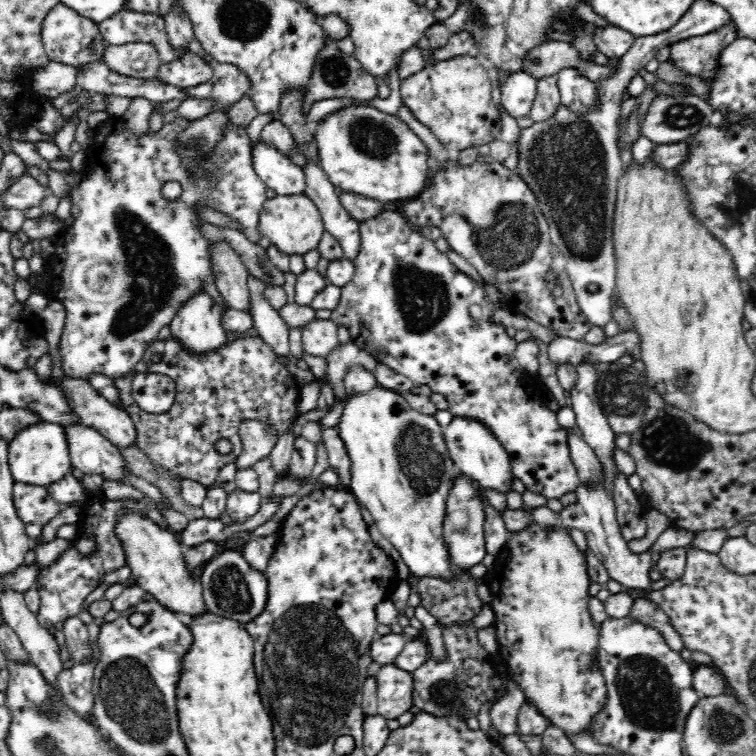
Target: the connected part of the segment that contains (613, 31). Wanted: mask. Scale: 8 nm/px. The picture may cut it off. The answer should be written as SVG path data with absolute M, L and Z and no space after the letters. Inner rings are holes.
M592 24L595 44L598 51L605 54L608 59L620 58L634 45L635 38L626 30L617 28L612 24L601 28Z

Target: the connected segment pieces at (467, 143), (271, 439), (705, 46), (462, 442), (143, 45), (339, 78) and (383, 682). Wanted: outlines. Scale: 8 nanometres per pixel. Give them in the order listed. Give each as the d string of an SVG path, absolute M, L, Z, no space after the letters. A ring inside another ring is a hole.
M460 55L428 65L402 80L400 94L403 104L452 154L500 139L502 124L492 101L492 82L475 57Z
M250 418L238 420L238 434L244 446L236 458L238 470L251 467L258 460L266 458L279 439L274 427L270 427L268 423L264 426L262 421Z
M735 24L724 25L713 32L676 42L671 46L670 60L685 74L698 76L709 85L716 78L720 52L738 38Z
M453 415L443 431L450 456L463 475L474 479L482 490L494 489L505 495L512 492L515 476L512 472L510 457L488 427L484 427L482 423L470 417Z
M132 42L124 45L110 45L102 60L121 76L150 79L158 77L160 61L158 50L148 42Z
M329 43L320 50L320 56L315 60L314 72L308 82L308 91L304 96L302 113L307 116L314 102L324 98L348 98L355 101L377 98L378 80L372 77L354 55L344 54L334 43Z
M392 664L382 665L375 675L377 686L378 714L386 720L396 720L398 716L412 708L412 673Z

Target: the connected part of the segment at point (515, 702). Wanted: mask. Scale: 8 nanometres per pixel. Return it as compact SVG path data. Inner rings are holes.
M509 688L490 707L491 725L501 736L518 733L517 716L524 701L524 693L520 688Z

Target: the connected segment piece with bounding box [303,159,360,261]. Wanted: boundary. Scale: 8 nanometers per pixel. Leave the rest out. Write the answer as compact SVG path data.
M308 159L306 165L303 167L303 171L305 174L305 195L309 196L315 202L321 214L325 230L340 243L344 258L353 261L360 252L360 225L358 220L354 219L354 217L343 208L342 202L337 195L338 188L334 186L334 183L327 177L321 165Z

